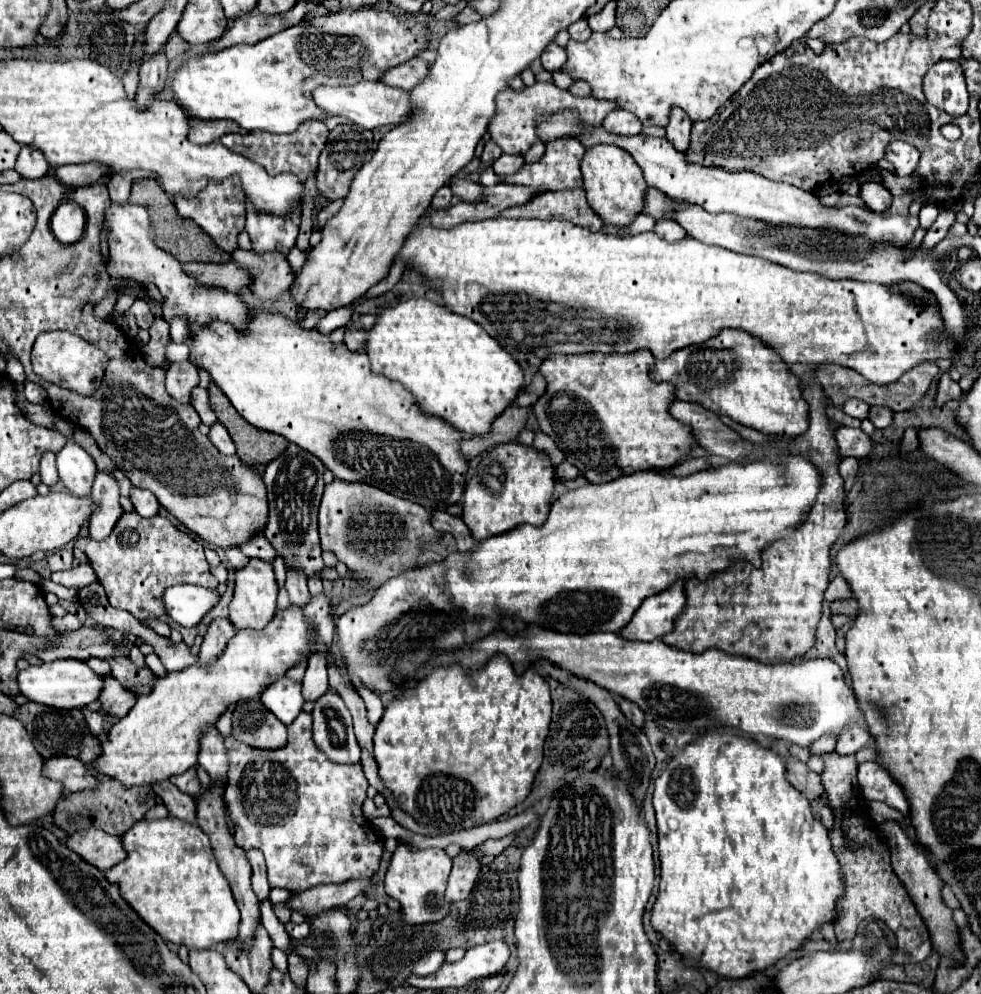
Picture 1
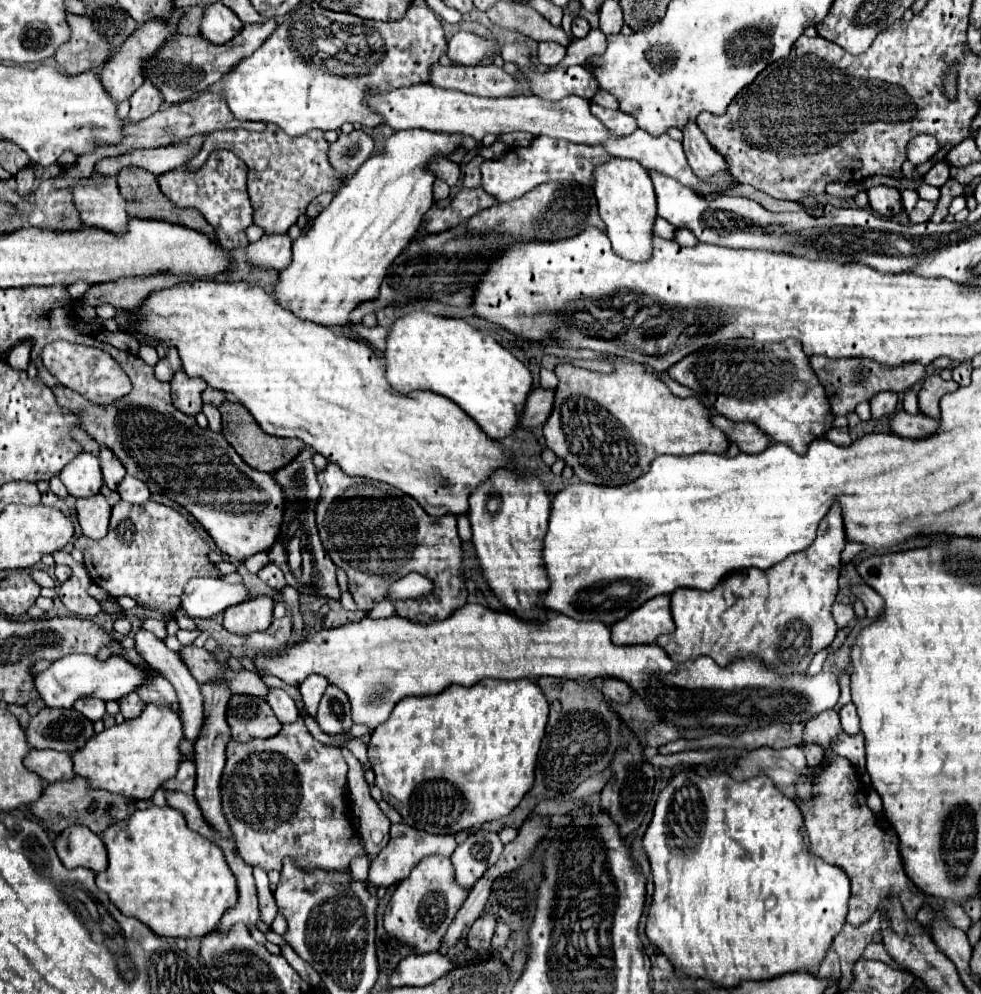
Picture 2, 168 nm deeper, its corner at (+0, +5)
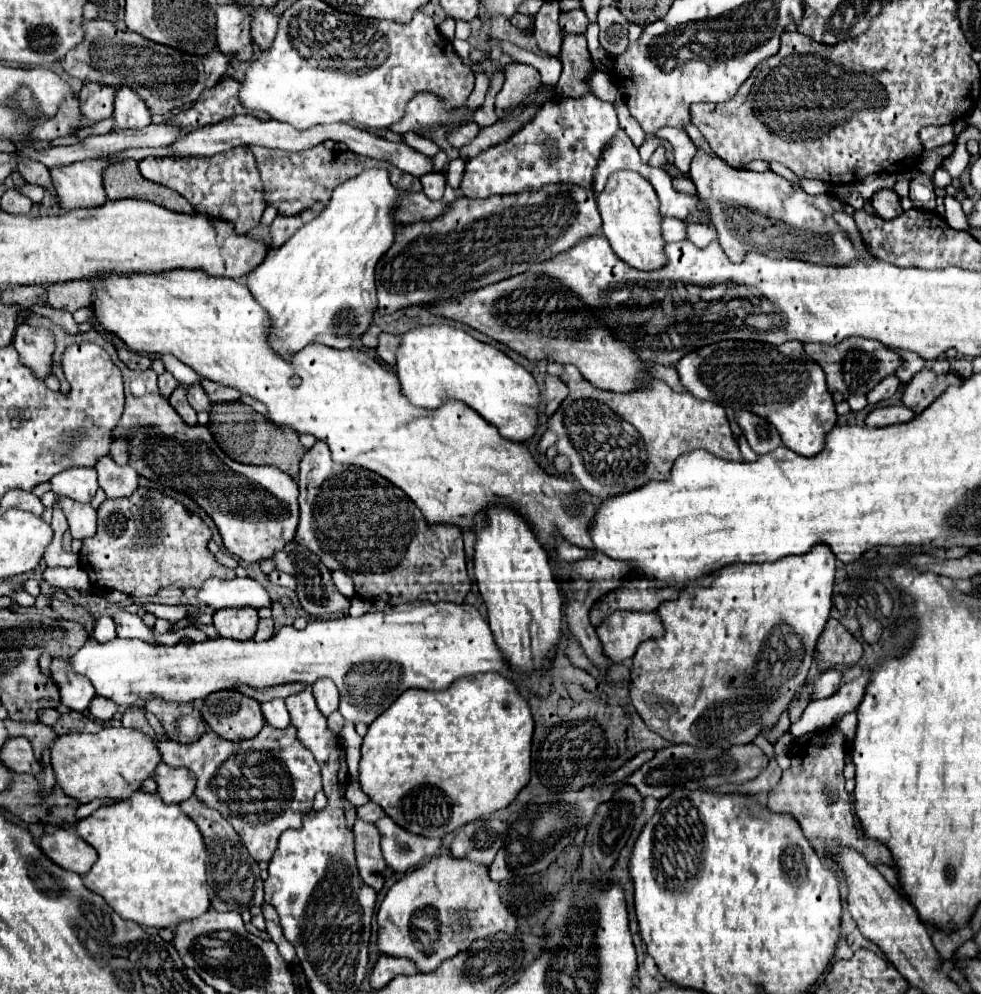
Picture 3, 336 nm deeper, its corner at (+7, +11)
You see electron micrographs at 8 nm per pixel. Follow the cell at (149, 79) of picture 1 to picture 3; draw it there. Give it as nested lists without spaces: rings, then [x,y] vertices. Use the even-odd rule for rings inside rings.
[[[120,87],[114,99],[114,129],[140,129],[152,123],[152,115],[140,95],[130,87]]]

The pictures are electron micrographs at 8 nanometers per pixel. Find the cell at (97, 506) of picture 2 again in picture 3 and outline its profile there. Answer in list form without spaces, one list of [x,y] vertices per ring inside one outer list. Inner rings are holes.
[[[60,497],[58,503],[66,513],[68,529],[74,539],[86,539],[96,533],[96,509],[90,503],[76,503],[66,497]]]

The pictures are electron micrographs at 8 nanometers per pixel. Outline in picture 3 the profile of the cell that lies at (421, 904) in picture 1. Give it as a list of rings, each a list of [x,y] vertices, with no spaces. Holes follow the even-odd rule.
[[[448,855],[400,877],[378,907],[378,947],[392,957],[416,961],[422,973],[434,971],[444,959],[466,951],[472,941],[496,933],[514,933],[516,919],[498,897],[498,883],[488,877],[488,867]]]

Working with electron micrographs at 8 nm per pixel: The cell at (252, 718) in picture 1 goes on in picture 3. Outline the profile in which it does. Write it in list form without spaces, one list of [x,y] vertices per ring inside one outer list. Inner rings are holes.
[[[216,691],[202,703],[202,719],[224,739],[252,739],[266,725],[260,703],[238,691]]]

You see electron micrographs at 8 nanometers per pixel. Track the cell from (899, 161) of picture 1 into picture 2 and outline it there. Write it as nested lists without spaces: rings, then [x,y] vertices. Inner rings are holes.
[[[917,135],[915,139],[911,139],[911,145],[907,147],[907,157],[913,165],[921,165],[929,161],[939,149],[941,145],[933,135]]]

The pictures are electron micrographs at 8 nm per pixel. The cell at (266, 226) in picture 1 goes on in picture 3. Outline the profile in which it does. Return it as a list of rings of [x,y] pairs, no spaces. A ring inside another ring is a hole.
[[[322,143],[318,147],[310,147],[310,149],[298,151],[298,153],[286,153],[286,151],[278,151],[278,149],[266,149],[266,147],[250,147],[250,151],[256,157],[266,205],[276,207],[280,215],[298,215],[300,211],[308,209],[314,201],[328,203],[328,199],[332,195],[332,187],[340,185],[342,181],[346,181],[374,165],[386,167],[390,171],[390,179],[394,185],[408,187],[408,189],[414,187],[414,191],[422,191],[420,179],[416,179],[404,171],[398,171],[396,167],[392,167],[388,163],[380,163],[380,161],[356,155],[352,151],[330,151]]]

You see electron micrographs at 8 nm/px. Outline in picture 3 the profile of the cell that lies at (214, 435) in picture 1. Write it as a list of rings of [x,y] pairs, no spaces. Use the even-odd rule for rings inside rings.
[[[190,385],[188,387],[188,403],[196,409],[196,411],[208,411],[210,409],[210,399],[204,393],[204,389],[200,385]]]

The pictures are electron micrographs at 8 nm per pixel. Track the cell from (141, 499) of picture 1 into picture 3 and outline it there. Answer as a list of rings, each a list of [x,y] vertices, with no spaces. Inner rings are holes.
[[[108,455],[98,459],[98,485],[108,497],[126,497],[138,489],[138,475],[130,465],[116,465]]]

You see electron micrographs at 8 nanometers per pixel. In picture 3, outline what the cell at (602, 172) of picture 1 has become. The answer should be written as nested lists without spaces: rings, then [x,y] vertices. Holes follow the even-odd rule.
[[[616,171],[610,175],[604,191],[596,193],[598,211],[602,215],[602,231],[610,241],[612,251],[632,267],[638,269],[660,269],[666,263],[664,241],[660,237],[660,213],[658,197],[650,183],[636,171]]]

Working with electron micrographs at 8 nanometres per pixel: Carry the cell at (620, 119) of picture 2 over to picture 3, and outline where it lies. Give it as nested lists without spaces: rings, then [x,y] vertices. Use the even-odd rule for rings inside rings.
[[[554,95],[544,103],[534,121],[510,139],[466,161],[462,191],[466,197],[484,199],[490,195],[538,189],[548,183],[570,183],[592,189],[594,171],[602,159],[600,155],[618,131],[620,125],[612,103],[604,103],[594,95],[584,95],[582,99]]]

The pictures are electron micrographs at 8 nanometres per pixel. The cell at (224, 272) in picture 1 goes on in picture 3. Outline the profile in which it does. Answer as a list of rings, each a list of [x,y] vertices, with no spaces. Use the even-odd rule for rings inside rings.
[[[90,279],[46,285],[46,289],[48,289],[48,305],[74,313],[76,309],[86,307],[86,305],[92,303],[92,295],[94,295],[94,289],[96,289],[94,285],[96,283],[90,281]]]

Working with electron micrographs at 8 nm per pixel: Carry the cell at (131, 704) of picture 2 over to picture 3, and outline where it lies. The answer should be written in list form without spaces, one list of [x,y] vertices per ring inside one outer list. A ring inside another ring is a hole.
[[[132,705],[126,713],[122,713],[122,725],[124,725],[124,727],[136,727],[136,729],[148,733],[150,737],[154,737],[154,731],[152,731],[152,727],[148,725],[148,719],[146,719],[144,711],[142,711],[138,705]]]

